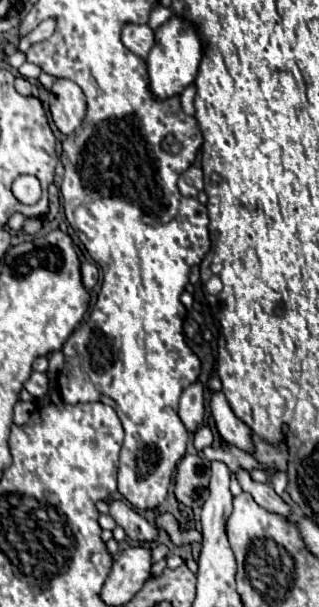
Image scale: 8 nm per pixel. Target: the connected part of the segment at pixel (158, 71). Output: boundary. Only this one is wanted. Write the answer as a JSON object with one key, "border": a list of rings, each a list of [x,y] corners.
{"border":[[[171,17],[165,25],[161,25],[155,31],[155,45],[145,59],[151,95],[159,101],[181,95],[183,89],[193,83],[193,79],[197,75],[199,61],[201,61],[201,41],[199,41],[195,25],[189,21]]]}

